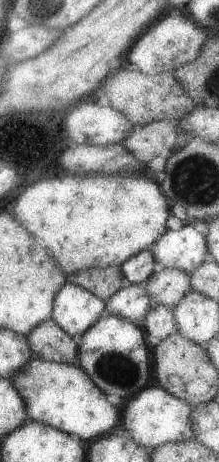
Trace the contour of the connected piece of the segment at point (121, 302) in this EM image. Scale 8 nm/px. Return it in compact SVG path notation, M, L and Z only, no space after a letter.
M128 284L106 301L107 310L130 322L140 324L153 309L154 303L148 296L146 287Z

